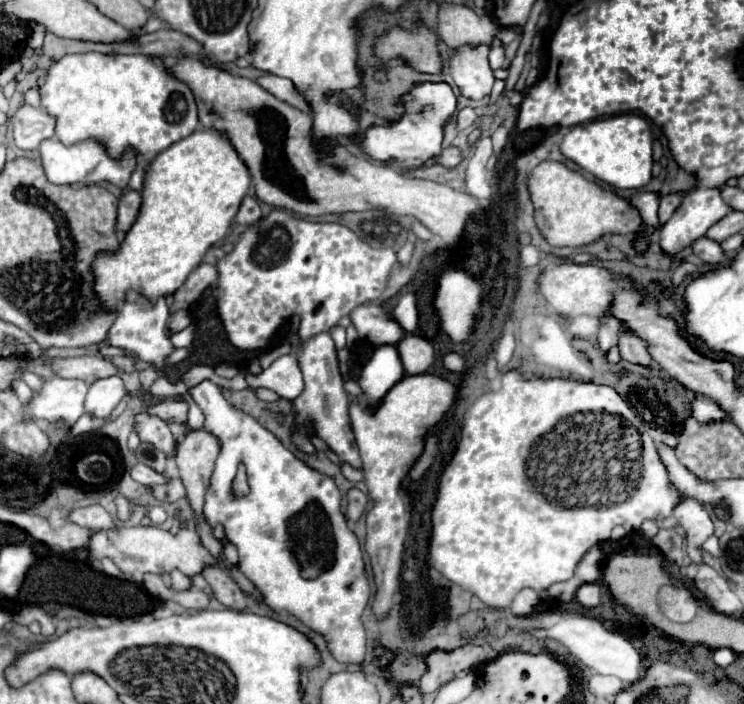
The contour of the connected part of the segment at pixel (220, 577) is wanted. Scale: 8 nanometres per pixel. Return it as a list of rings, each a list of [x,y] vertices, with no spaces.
[[[208,567],[204,569],[204,579],[214,591],[214,597],[228,609],[234,611],[246,611],[246,593],[230,579],[230,575],[220,567]]]

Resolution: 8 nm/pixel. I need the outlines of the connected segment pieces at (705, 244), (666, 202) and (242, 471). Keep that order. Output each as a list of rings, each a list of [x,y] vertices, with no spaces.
[[[700,237],[692,245],[692,251],[694,251],[694,255],[698,255],[708,265],[720,265],[720,263],[726,261],[726,253],[722,251],[722,247],[708,237]]]
[[[670,193],[670,195],[664,195],[662,201],[660,201],[660,209],[658,209],[658,217],[660,217],[660,223],[668,221],[672,217],[672,213],[678,209],[682,197],[676,195],[676,193]]]
[[[240,463],[240,467],[238,467],[238,475],[236,475],[236,479],[234,479],[234,487],[236,487],[236,493],[238,495],[242,495],[242,493],[246,493],[248,491],[248,479],[246,479],[246,467]]]

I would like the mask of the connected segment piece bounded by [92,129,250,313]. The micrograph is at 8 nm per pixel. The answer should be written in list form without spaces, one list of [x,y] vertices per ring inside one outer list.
[[[194,131],[186,139],[172,143],[168,149],[160,151],[146,167],[142,205],[136,221],[126,231],[124,241],[120,241],[120,247],[116,251],[98,251],[92,261],[94,295],[98,299],[100,311],[116,313],[118,307],[126,301],[128,291],[138,291],[152,303],[156,303],[164,295],[174,295],[184,285],[188,275],[200,265],[206,249],[226,235],[230,221],[240,207],[240,201],[248,193],[248,187],[248,169],[244,167],[236,151],[232,151],[228,139],[218,131]]]

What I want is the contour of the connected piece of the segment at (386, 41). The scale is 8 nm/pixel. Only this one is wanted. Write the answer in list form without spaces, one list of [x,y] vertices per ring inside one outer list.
[[[418,27],[412,33],[400,31],[400,29],[390,31],[388,35],[378,39],[378,53],[384,61],[402,55],[418,71],[426,71],[426,73],[440,71],[440,57],[436,53],[436,37],[424,27]]]

